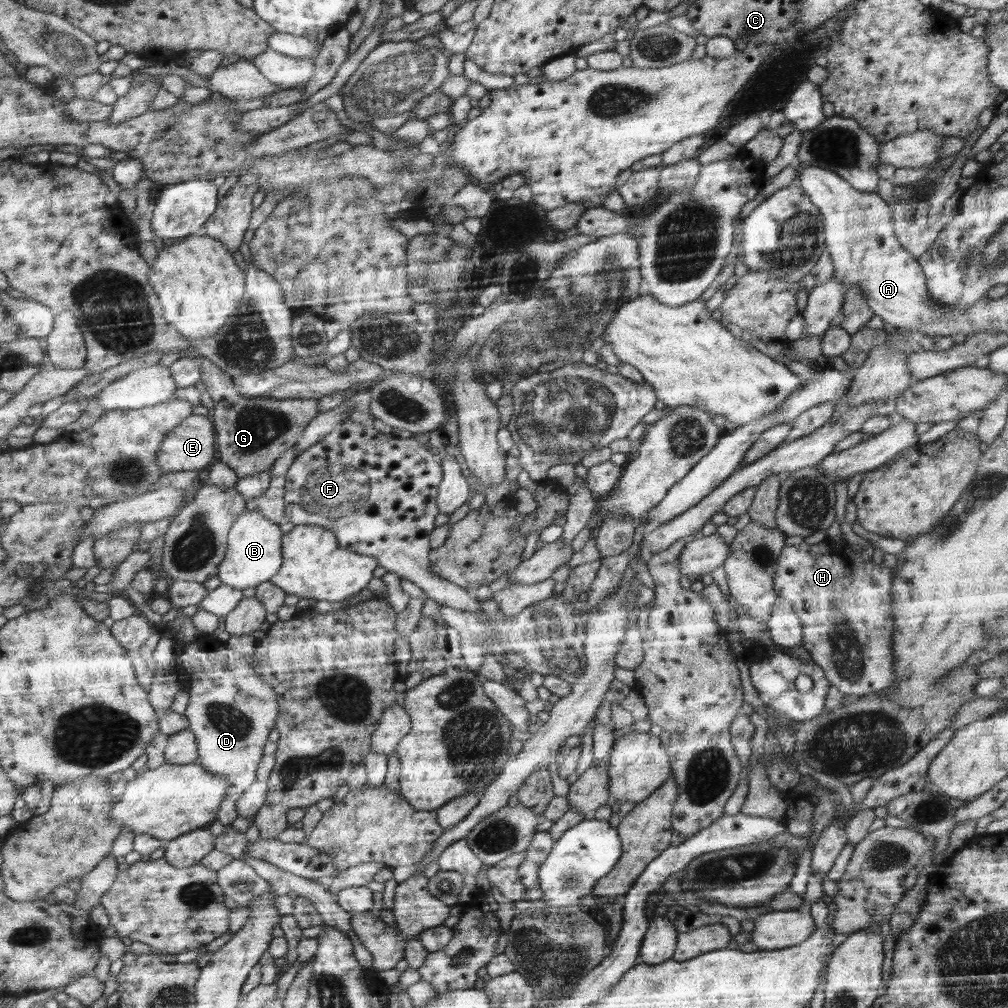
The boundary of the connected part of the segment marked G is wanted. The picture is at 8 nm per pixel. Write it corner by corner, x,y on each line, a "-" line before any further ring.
188,350
188,352
183,351
183,353
186,353
186,358
198,360
198,364
200,364
200,380
206,385
206,392
212,397
212,400
215,401
215,406
210,416
216,423
219,461
222,462
222,464
226,464
226,466
237,475
238,479
270,470
276,460
284,455
288,448
293,448
296,442
300,440
304,429
319,413
318,408
316,408
318,399
314,398
278,400
268,397
242,397
233,389
233,378
222,372
222,370
212,364
209,359
192,353
190,350

